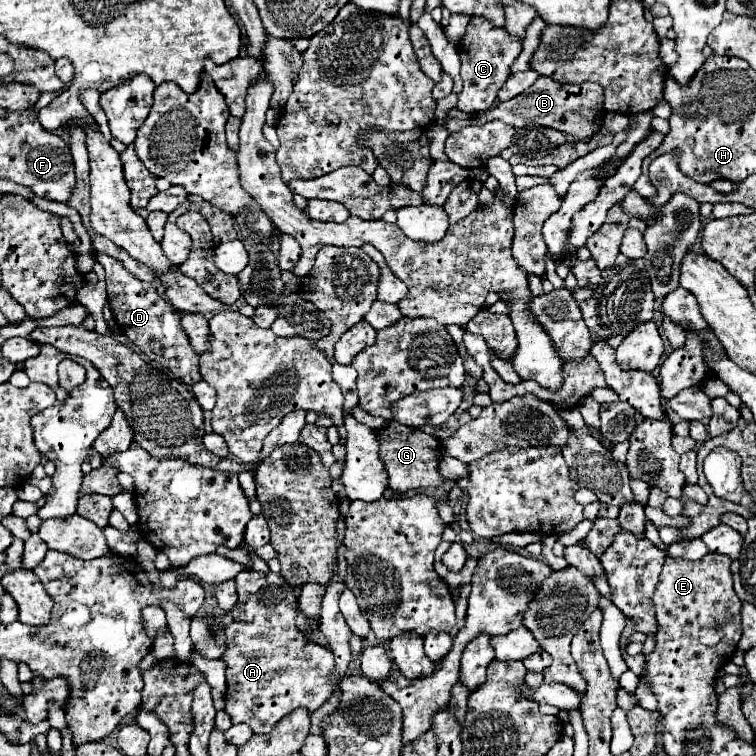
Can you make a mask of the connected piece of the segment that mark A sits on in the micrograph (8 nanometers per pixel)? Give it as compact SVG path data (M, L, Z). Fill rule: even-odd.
M244 570L236 578L236 590L238 590L238 606L234 610L228 610L220 618L220 630L226 636L226 650L220 656L220 660L226 664L226 712L232 718L232 724L246 722L254 734L270 734L272 728L278 724L280 718L290 714L292 710L304 706L310 712L318 710L328 696L332 694L338 680L328 680L334 658L332 650L318 644L306 644L302 632L296 626L296 594L292 590L294 586L286 584L282 574L274 572L256 572L256 570Z

